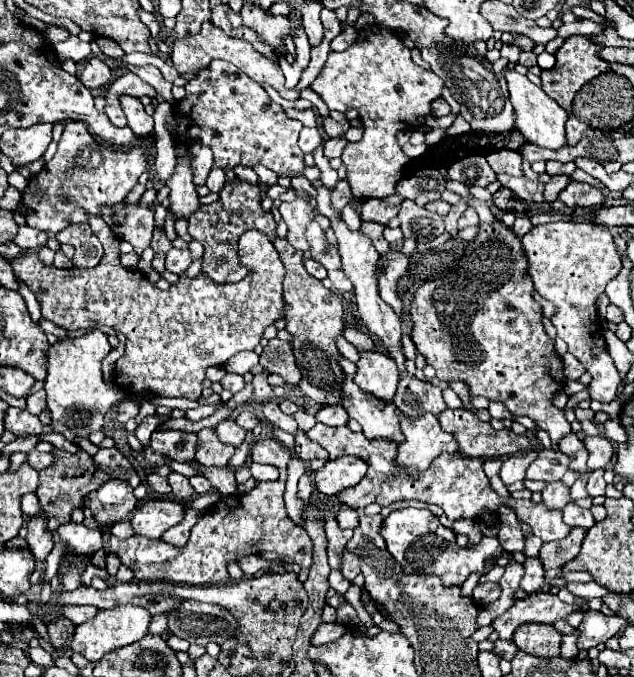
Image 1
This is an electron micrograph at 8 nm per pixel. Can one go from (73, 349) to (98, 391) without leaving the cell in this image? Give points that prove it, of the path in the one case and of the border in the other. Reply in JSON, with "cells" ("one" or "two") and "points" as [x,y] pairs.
{"cells":"one","points":[[94,396]]}

